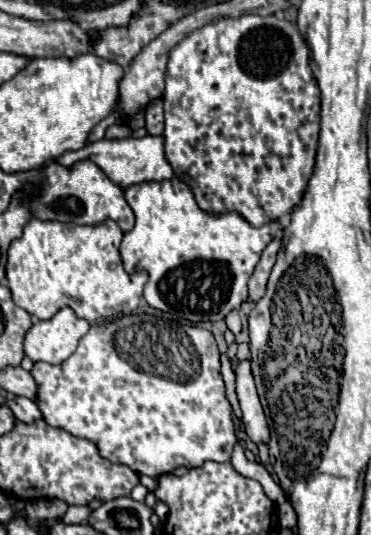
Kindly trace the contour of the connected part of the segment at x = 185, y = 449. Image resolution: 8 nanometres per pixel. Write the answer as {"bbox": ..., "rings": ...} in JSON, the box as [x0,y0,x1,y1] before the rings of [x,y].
{"bbox":[30,314,238,478],"rings":[[[130,314],[130,316],[122,316],[116,318],[112,322],[100,322],[94,324],[88,334],[80,340],[76,352],[64,360],[62,364],[48,364],[48,362],[34,362],[30,374],[36,380],[36,404],[42,412],[42,418],[56,428],[62,428],[66,432],[70,432],[72,436],[78,438],[86,438],[90,442],[96,444],[98,452],[102,458],[110,460],[110,462],[120,462],[126,464],[128,468],[132,468],[138,474],[146,474],[152,478],[158,478],[162,474],[168,474],[180,466],[184,468],[200,468],[204,462],[228,462],[232,456],[232,448],[238,442],[236,438],[236,428],[234,428],[234,420],[232,420],[232,406],[226,398],[226,390],[224,390],[224,380],[220,374],[220,352],[218,352],[218,344],[212,336],[212,332],[198,328],[197,325],[164,326],[162,322],[158,322],[158,318],[148,316],[148,314]]]}

